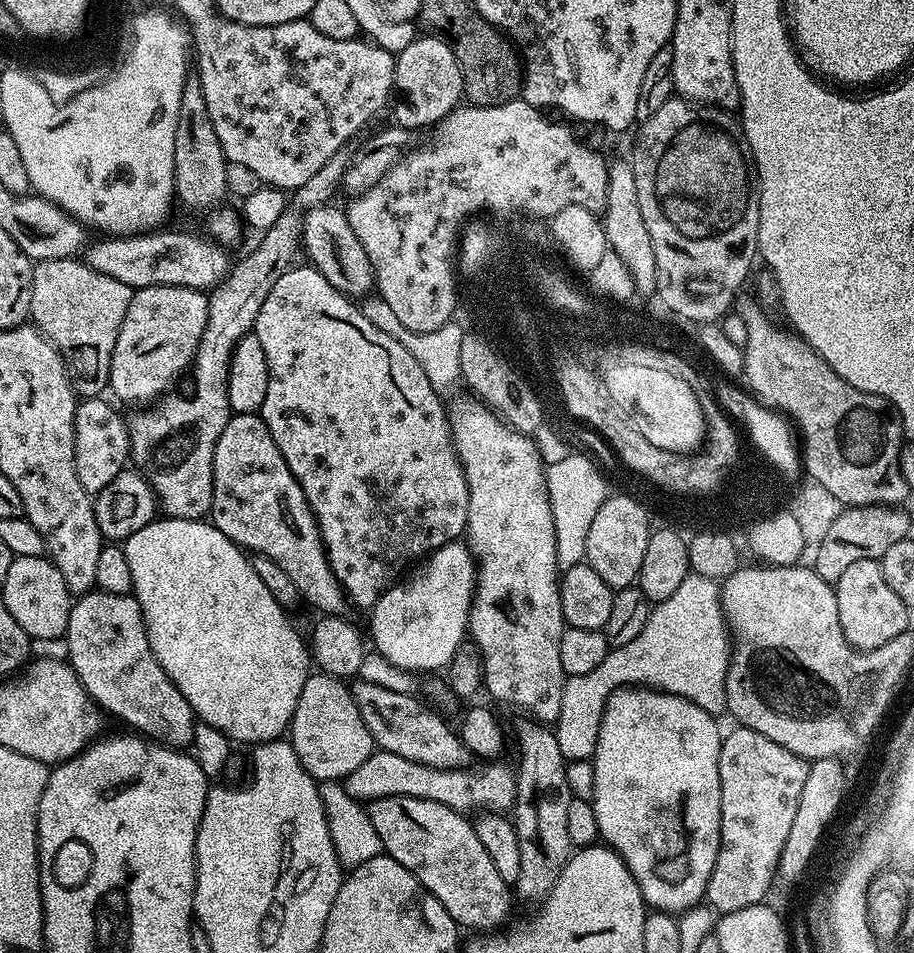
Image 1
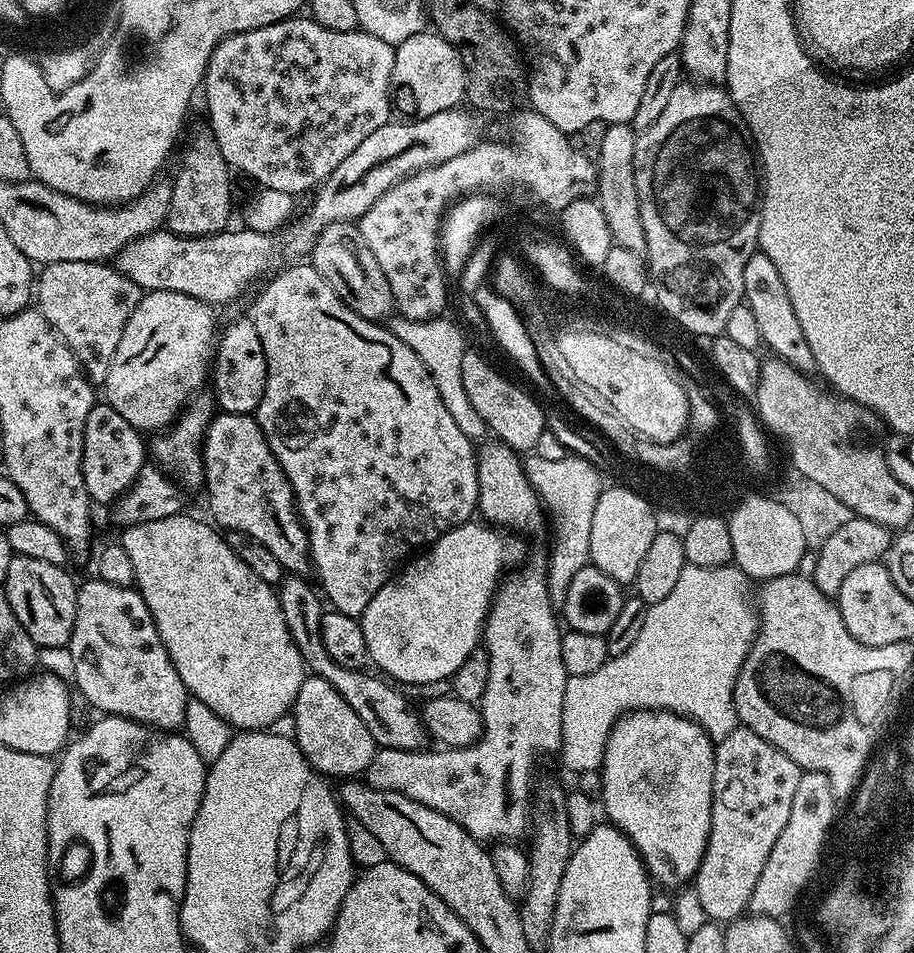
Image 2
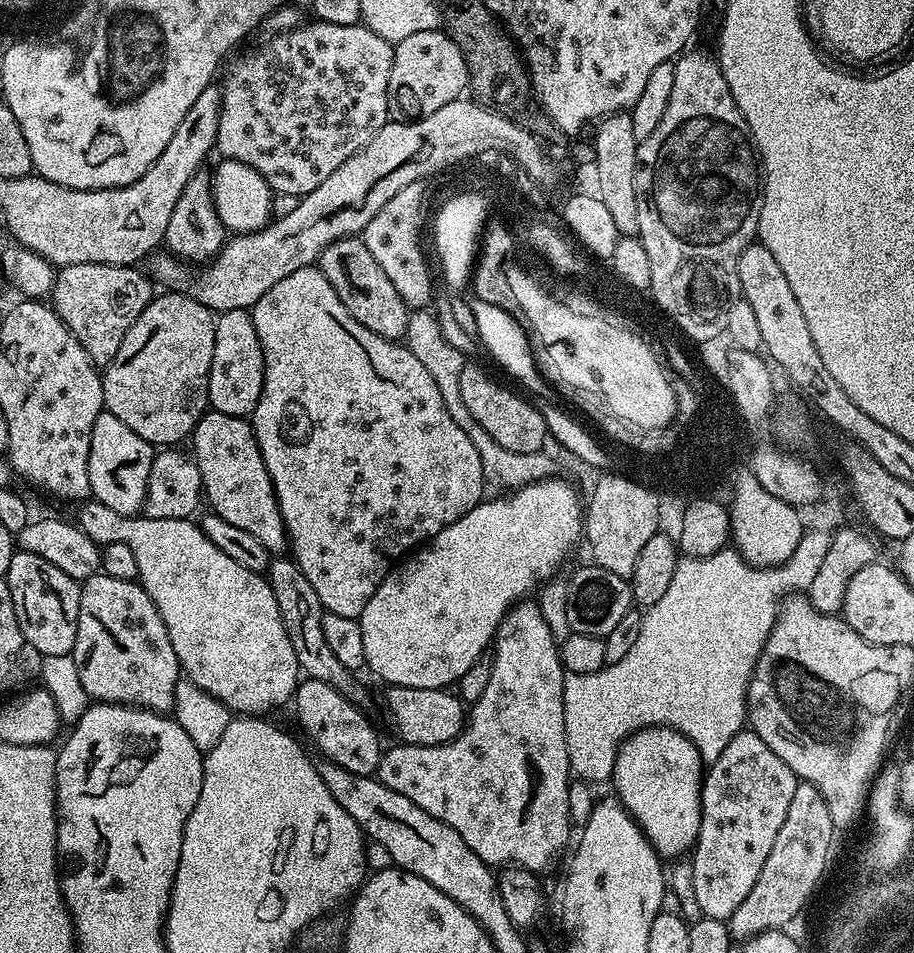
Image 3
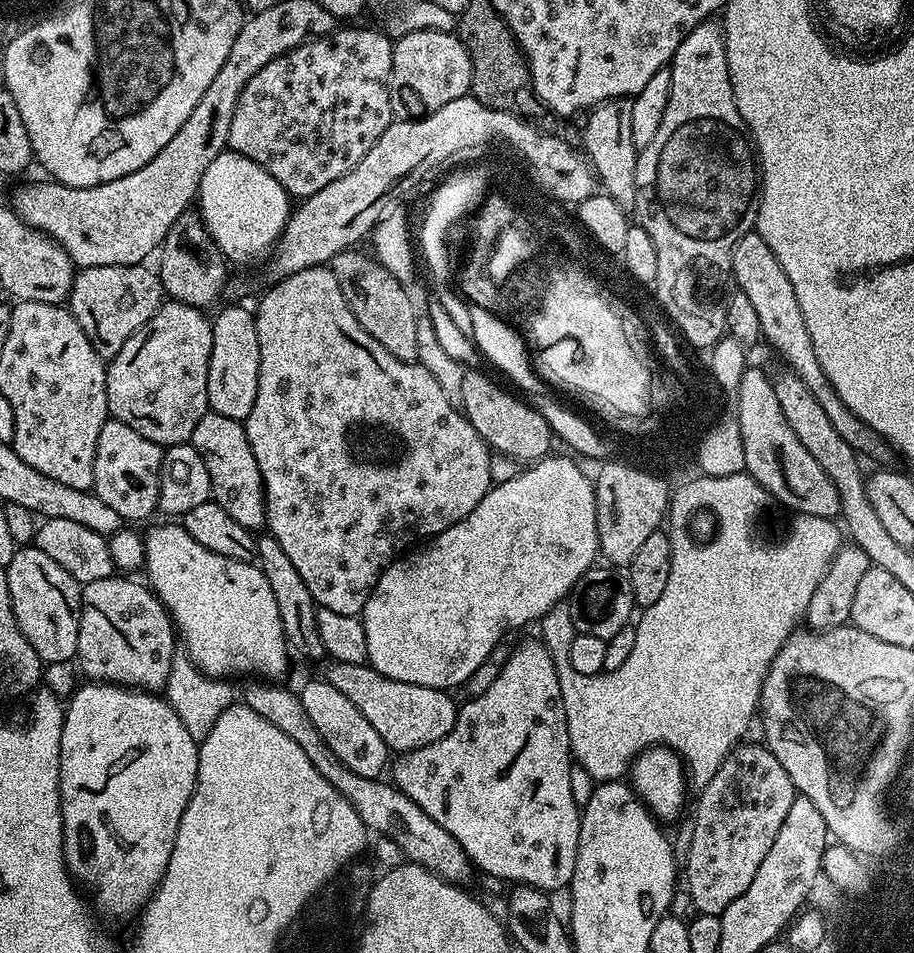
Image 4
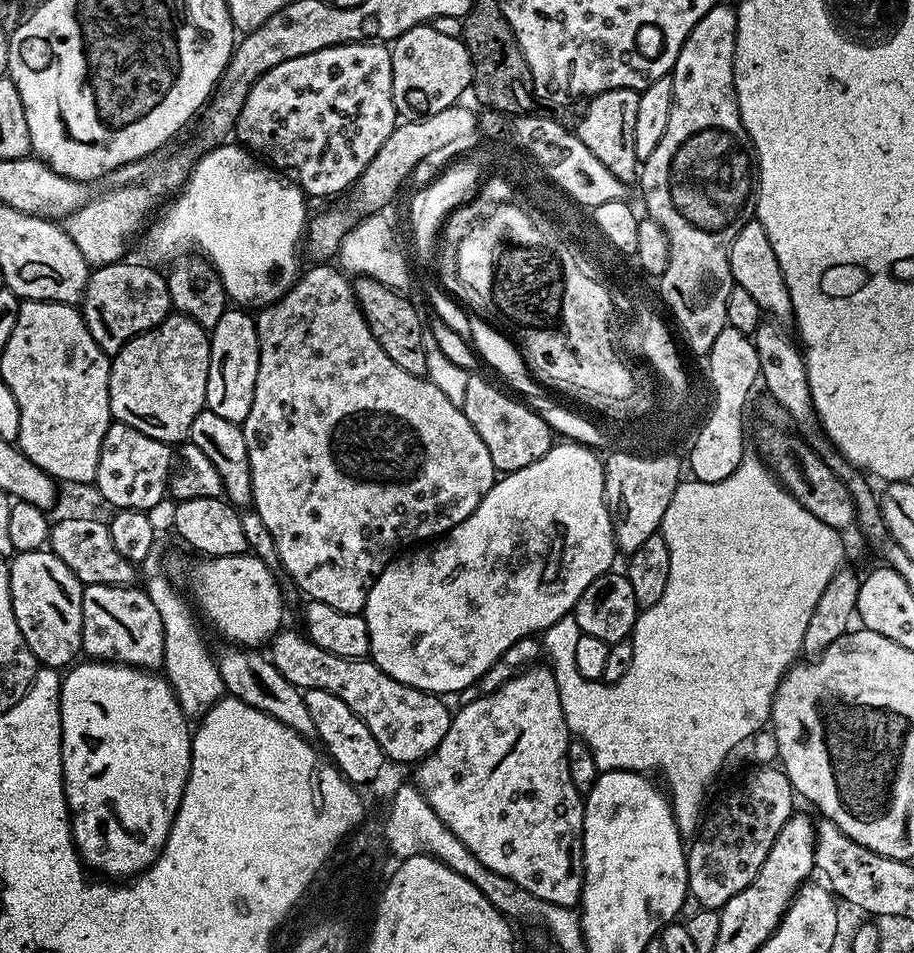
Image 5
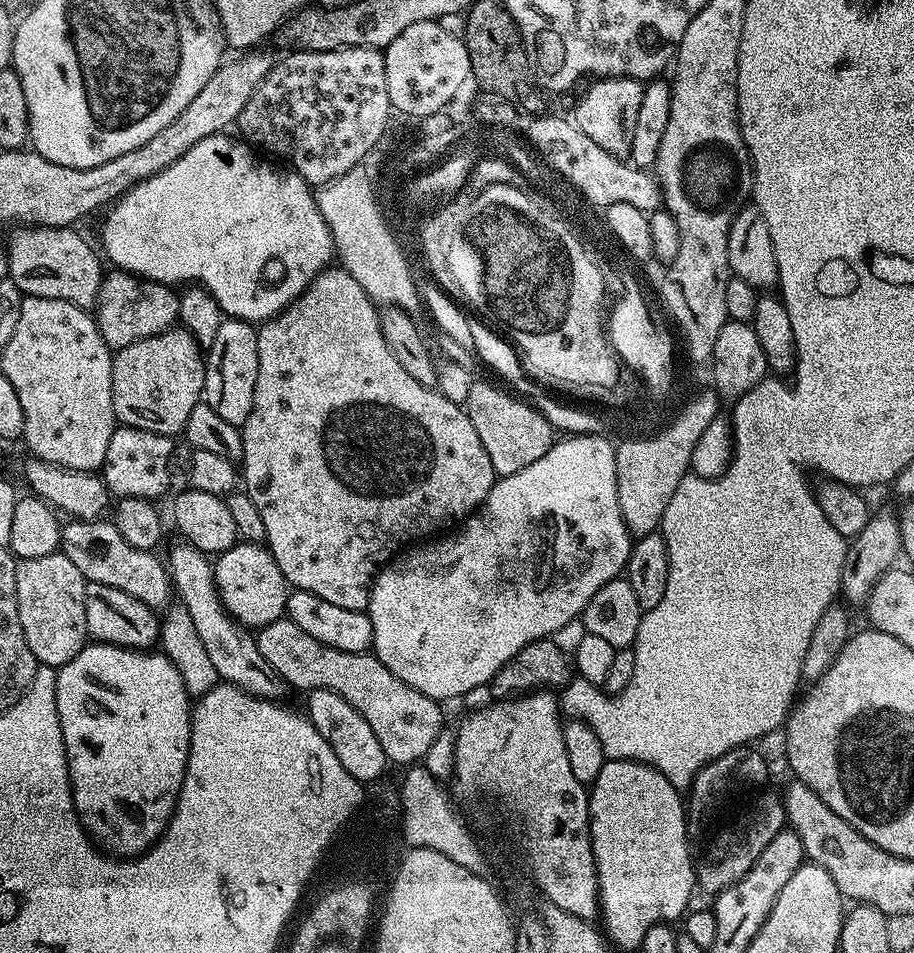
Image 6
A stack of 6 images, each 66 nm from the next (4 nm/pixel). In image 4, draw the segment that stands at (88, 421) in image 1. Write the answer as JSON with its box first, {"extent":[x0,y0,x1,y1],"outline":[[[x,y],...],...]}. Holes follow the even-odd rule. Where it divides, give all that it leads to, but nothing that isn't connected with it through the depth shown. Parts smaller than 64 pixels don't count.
{"extent":[92,418,164,522],"outline":[[[109,418],[102,426],[102,434],[98,434],[98,446],[94,454],[94,482],[92,488],[94,495],[102,498],[114,514],[120,516],[121,521],[134,522],[130,520],[144,520],[158,508],[158,486],[160,485],[160,471],[162,470],[162,458],[164,448],[159,444],[150,442],[150,438],[142,438],[138,430],[130,430],[126,422]]]}

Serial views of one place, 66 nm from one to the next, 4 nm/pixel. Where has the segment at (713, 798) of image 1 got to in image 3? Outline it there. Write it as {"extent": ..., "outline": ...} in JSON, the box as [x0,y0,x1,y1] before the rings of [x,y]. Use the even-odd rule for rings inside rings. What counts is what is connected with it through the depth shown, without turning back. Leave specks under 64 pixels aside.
{"extent":[610,727,706,858],"outline":[[[670,727],[663,728],[643,728],[638,730],[632,736],[628,737],[623,744],[616,750],[616,761],[614,762],[614,770],[612,771],[612,779],[610,781],[611,787],[616,787],[614,792],[615,799],[619,800],[624,808],[636,820],[636,825],[644,832],[644,836],[652,843],[653,850],[660,855],[661,858],[668,858],[668,856],[676,856],[672,858],[680,858],[683,854],[691,853],[696,839],[698,838],[698,826],[700,825],[700,785],[704,782],[704,774],[706,765],[700,758],[700,752],[694,746],[694,742],[690,742],[690,738],[686,738],[678,730]]]}

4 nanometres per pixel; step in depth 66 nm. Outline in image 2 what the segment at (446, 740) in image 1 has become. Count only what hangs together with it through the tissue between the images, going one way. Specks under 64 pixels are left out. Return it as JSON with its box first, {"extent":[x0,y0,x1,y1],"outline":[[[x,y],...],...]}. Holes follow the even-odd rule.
{"extent":[278,574,430,752],"outline":[[[300,574],[285,575],[278,585],[278,595],[282,606],[282,618],[286,618],[286,630],[290,630],[290,638],[294,638],[294,646],[298,646],[298,654],[302,654],[305,669],[311,675],[330,682],[330,686],[334,686],[334,690],[338,690],[338,694],[346,698],[347,704],[354,709],[354,714],[362,718],[366,730],[370,730],[377,746],[407,752],[423,749],[427,745],[424,743],[429,743],[430,740],[428,731],[424,729],[424,721],[420,719],[417,705],[411,699],[408,701],[399,692],[401,689],[395,683],[379,675],[371,676],[368,670],[338,666],[338,662],[330,658],[326,646],[322,643],[320,629],[326,608],[322,603],[321,593],[313,583],[311,586],[304,579],[306,578]]]}

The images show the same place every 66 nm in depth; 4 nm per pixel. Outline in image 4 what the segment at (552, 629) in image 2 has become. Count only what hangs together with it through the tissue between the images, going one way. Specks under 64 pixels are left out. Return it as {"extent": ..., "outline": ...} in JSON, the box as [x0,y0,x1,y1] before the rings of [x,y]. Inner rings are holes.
{"extent":[391,639,582,894],"outline":[[[539,639],[528,640],[525,644],[518,645],[516,649],[513,647],[508,653],[508,660],[502,666],[498,678],[494,678],[490,690],[486,690],[486,694],[473,696],[465,701],[465,704],[459,705],[456,721],[450,734],[446,734],[446,738],[438,738],[438,742],[430,742],[430,746],[422,746],[413,752],[397,755],[391,761],[391,783],[399,792],[406,794],[406,798],[413,800],[423,812],[430,814],[430,818],[434,818],[434,822],[438,822],[438,826],[442,826],[442,830],[450,833],[458,842],[458,846],[462,846],[469,861],[479,871],[481,868],[481,873],[484,876],[493,876],[497,882],[512,880],[513,885],[525,884],[549,894],[555,894],[559,888],[567,889],[571,885],[576,869],[582,808],[581,805],[574,802],[574,793],[570,791],[570,774],[574,767],[572,747],[566,726],[566,710],[562,702],[562,690],[558,686],[558,670],[554,666],[554,658],[549,654],[548,647]]]}

